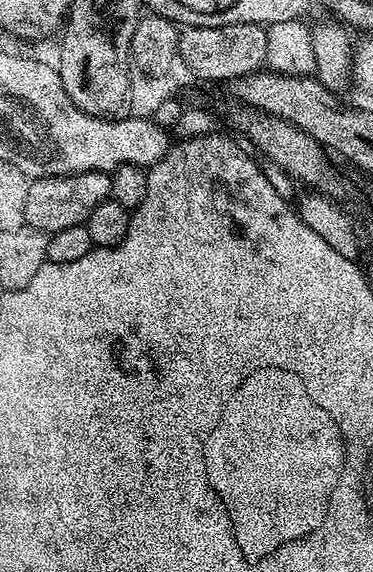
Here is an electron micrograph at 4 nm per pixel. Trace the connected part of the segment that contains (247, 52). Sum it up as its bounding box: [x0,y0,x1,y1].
[177,23,267,83]

